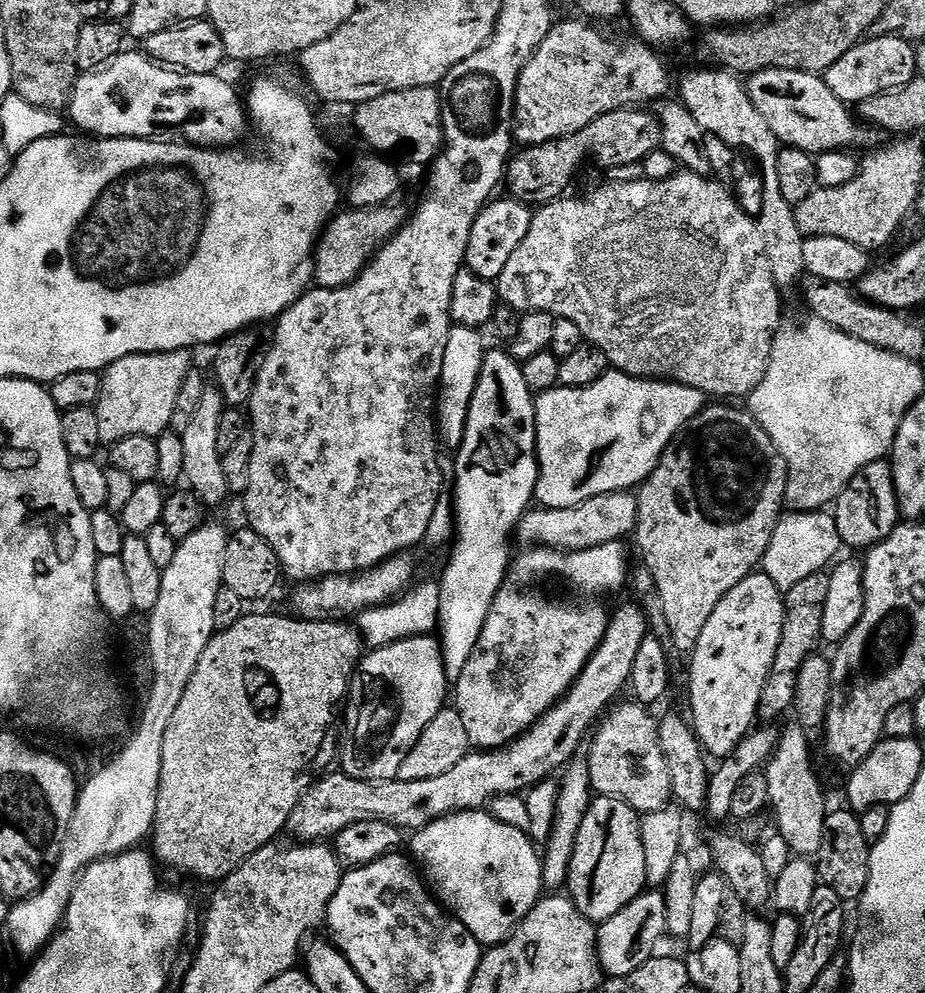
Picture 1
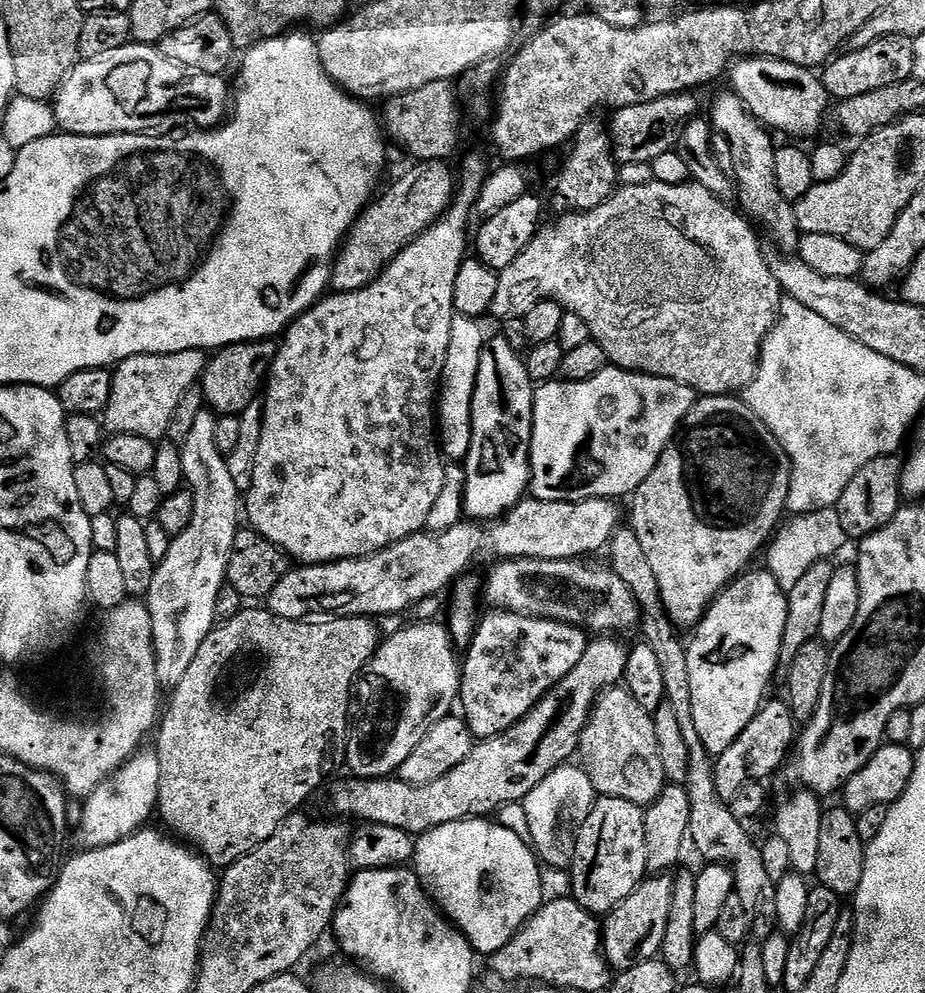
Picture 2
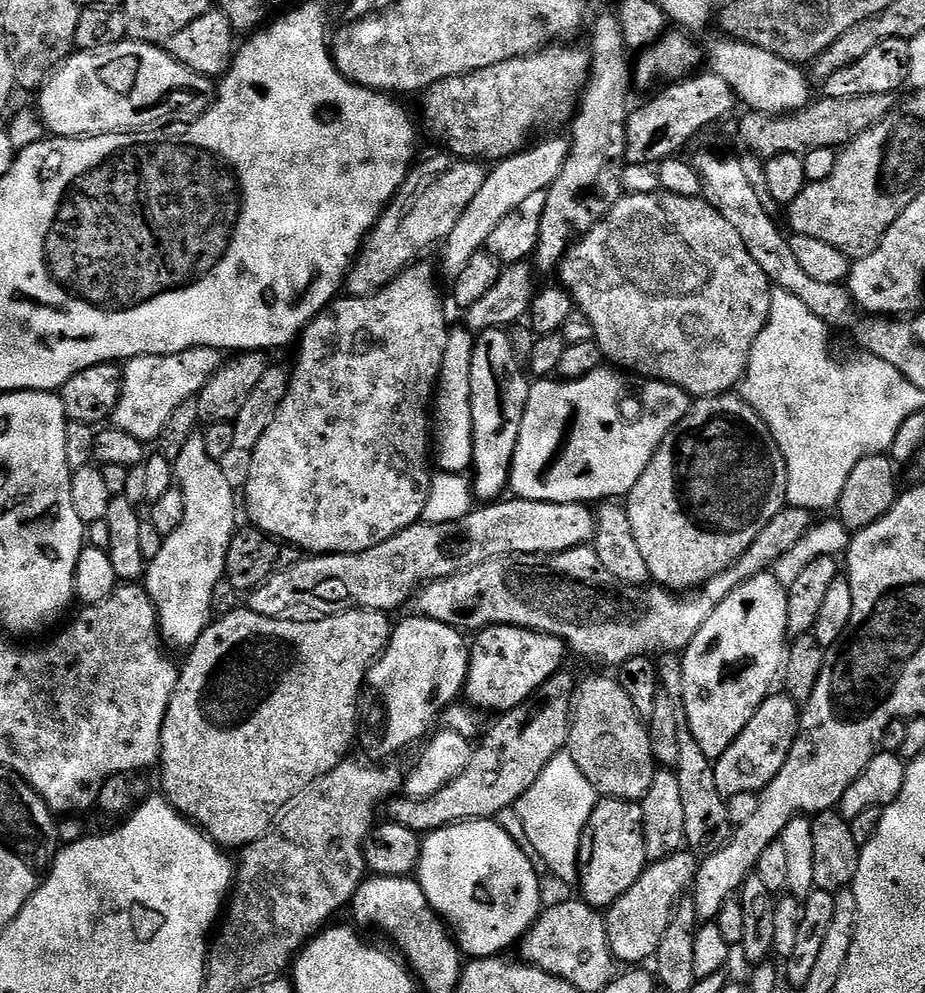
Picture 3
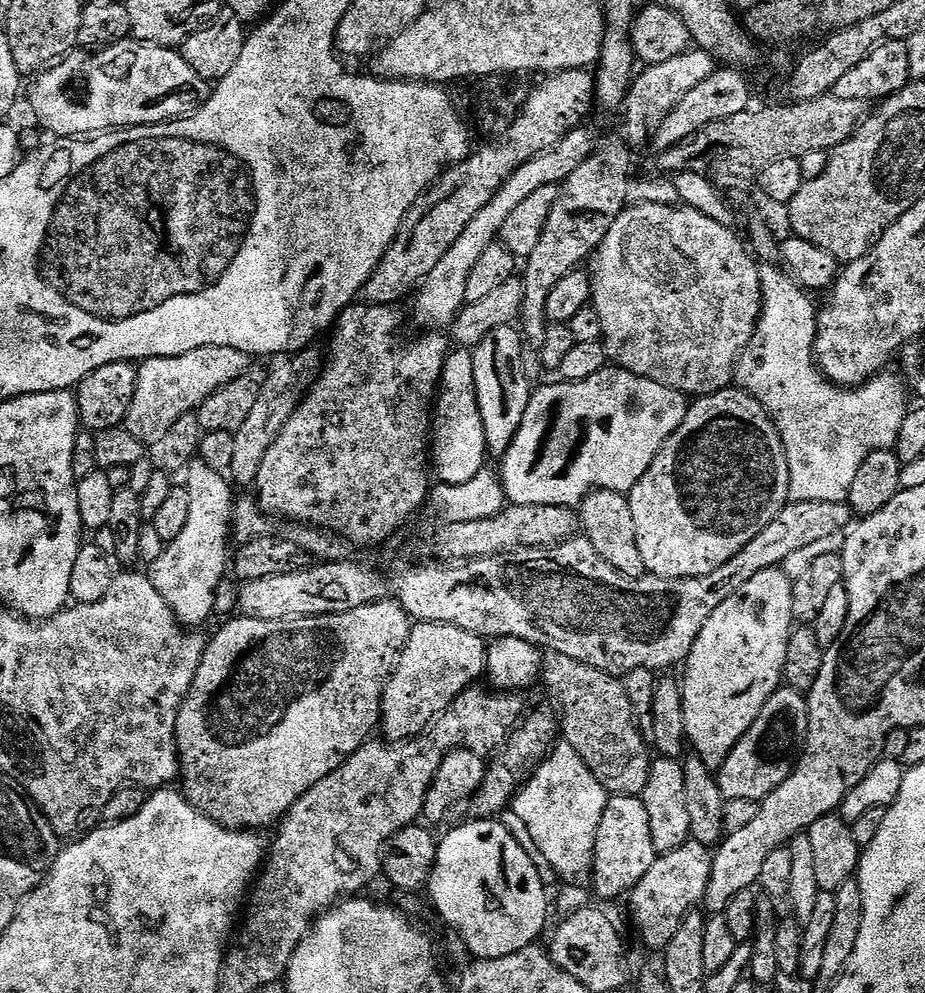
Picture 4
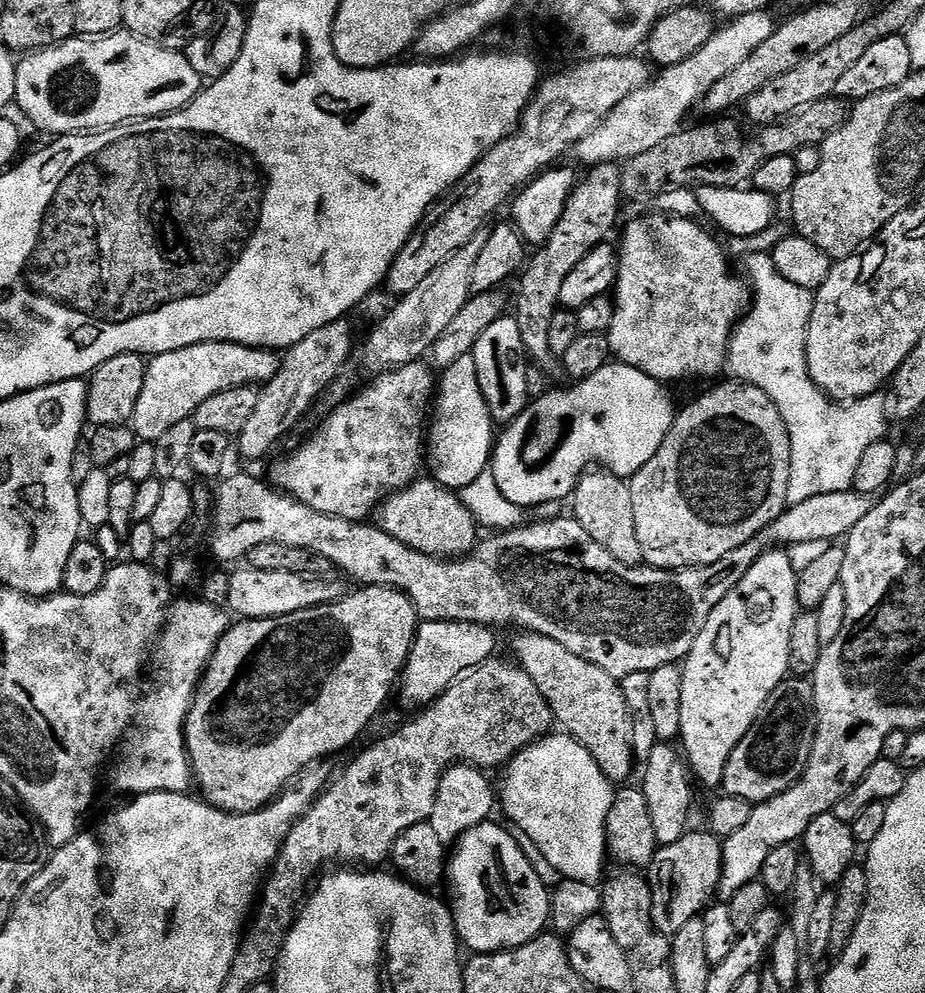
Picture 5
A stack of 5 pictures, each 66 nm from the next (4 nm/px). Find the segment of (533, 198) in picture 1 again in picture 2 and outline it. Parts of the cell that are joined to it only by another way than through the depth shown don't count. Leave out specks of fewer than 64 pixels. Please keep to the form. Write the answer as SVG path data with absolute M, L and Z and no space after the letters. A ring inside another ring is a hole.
M679 92L676 96L658 98L654 102L642 102L638 106L617 108L611 113L610 135L612 154L617 165L628 163L651 164L654 158L673 151L682 125L700 112L700 104L692 92Z

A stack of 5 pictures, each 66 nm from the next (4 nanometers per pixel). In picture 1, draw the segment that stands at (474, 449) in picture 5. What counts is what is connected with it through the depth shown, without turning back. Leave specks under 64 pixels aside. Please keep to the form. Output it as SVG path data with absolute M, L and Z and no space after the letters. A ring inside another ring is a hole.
M453 327L446 342L446 354L442 358L442 374L438 399L436 400L436 419L438 436L445 449L459 449L466 434L466 422L470 414L470 402L474 398L474 390L478 386L478 378L482 370L482 362L486 345L479 331L474 328Z

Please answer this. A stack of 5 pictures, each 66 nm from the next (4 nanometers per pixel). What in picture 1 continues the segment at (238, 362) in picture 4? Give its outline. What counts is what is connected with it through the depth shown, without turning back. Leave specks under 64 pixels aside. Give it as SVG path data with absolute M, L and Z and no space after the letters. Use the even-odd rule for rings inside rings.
M188 350L178 352L140 352L136 356L127 356L111 364L102 372L102 390L95 402L98 414L98 427L102 433L105 445L117 444L131 436L160 437L163 432L172 428L174 410L178 402L178 394L182 390L182 382L186 382L188 373L193 371L193 353Z

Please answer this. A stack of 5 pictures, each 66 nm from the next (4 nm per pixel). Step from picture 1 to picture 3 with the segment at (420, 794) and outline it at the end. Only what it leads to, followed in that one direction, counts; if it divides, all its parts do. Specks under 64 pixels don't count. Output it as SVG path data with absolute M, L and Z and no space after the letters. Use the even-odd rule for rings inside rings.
M561 670L536 691L530 703L505 712L484 741L475 745L472 762L454 782L425 800L396 798L387 805L387 819L418 834L436 832L446 824L462 820L490 820L511 809L538 782L538 774L568 746L572 729L574 680L568 670Z

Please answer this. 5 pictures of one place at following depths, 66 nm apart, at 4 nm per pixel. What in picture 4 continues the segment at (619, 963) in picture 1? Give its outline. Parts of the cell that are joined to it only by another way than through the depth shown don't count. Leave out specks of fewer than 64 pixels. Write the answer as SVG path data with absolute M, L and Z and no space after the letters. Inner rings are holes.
M689 838L678 850L657 855L654 866L646 870L642 882L632 889L632 924L646 947L663 950L670 938L678 934L678 926L682 926L686 914L703 901L706 886L710 886L713 855L709 845Z

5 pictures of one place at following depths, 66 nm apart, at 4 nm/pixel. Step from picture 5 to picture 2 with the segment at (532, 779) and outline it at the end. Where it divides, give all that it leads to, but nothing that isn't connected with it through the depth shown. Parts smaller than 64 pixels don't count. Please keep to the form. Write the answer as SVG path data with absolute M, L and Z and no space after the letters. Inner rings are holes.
M572 767L555 768L553 772L546 774L546 778L542 778L542 782L538 782L538 786L534 786L534 790L530 790L528 797L522 802L524 820L528 823L527 839L537 857L547 867L548 864L552 868L567 869L569 867L570 852L569 849L564 849L564 844L560 841L560 823L563 822L564 815L571 808L587 810L592 807L598 796L596 788L590 782L590 778L584 772L583 767Z

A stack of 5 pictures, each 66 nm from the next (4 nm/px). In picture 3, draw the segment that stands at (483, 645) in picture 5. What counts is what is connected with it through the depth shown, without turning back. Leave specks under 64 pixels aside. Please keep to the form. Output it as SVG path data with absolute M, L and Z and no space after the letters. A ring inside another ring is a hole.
M423 614L415 615L395 625L388 647L368 672L366 711L362 716L358 744L368 751L367 759L372 762L387 761L387 756L396 756L403 748L418 743L420 739L423 741L437 727L435 724L440 712L447 713L453 707L451 704L455 702L456 695L459 697L463 693L464 683L468 681L470 644L464 641L465 633Z

